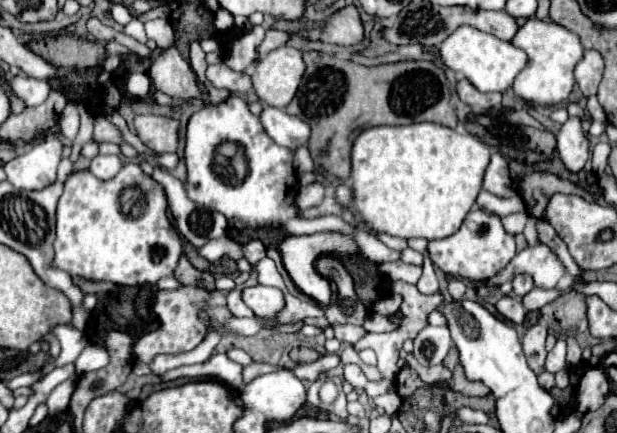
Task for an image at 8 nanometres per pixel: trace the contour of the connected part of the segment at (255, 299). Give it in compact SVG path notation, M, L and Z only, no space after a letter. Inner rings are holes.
M253 286L243 290L243 302L261 318L273 318L283 306L285 306L285 296L277 288L269 286Z

